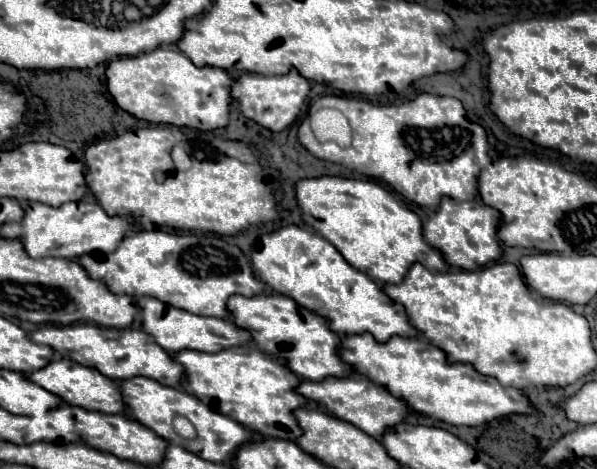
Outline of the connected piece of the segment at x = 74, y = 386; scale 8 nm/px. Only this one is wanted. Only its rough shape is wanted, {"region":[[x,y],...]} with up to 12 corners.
{"region":[[71,359],[29,375],[69,405],[127,411],[117,381]]}

